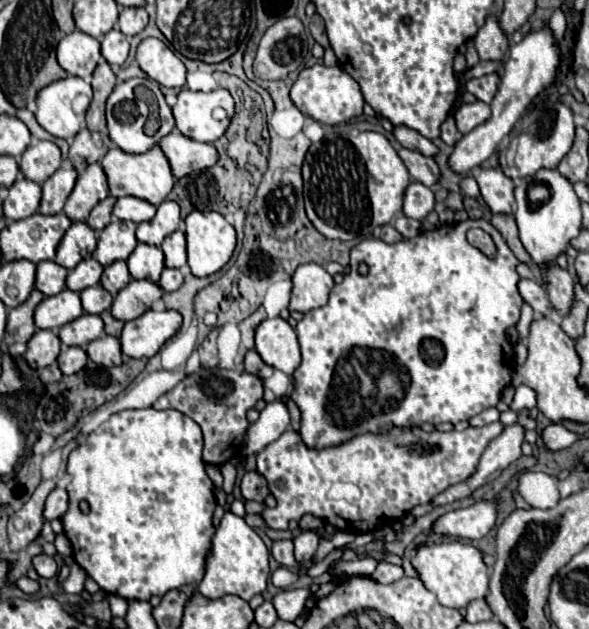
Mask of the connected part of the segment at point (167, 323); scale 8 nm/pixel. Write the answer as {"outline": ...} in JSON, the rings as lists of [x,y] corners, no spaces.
{"outline":[[[148,310],[140,318],[124,324],[120,344],[130,358],[152,358],[160,346],[172,338],[182,326],[182,316],[176,310]]]}

